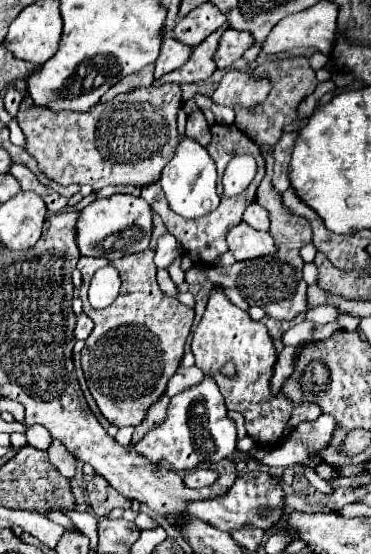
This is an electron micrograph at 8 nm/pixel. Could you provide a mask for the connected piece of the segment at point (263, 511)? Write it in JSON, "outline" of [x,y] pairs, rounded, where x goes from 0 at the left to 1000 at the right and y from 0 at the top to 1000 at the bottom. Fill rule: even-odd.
{"outline":[[[693,848],[693,852],[666,852],[666,856],[639,859],[628,877],[606,892],[569,903],[515,903],[504,906],[499,917],[515,931],[531,931],[536,939],[601,960],[650,953],[655,946],[682,946],[704,957],[725,957],[763,931],[763,910],[768,910],[763,899],[768,892],[757,884],[757,866],[747,859],[730,859],[725,852]]]}

